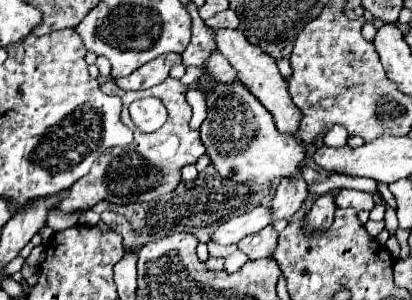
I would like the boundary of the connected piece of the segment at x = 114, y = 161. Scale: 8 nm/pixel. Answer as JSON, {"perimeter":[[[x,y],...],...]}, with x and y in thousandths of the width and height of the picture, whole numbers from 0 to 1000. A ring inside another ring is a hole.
{"perimeter":[[[405,260],[386,287],[371,287],[362,300],[337,300],[337,307],[289,300],[274,267],[260,267],[260,273],[245,273],[245,300],[255,313],[289,320],[299,333],[294,407],[323,433],[328,467],[313,487],[255,500],[235,527],[231,553],[221,553],[216,580],[201,587],[192,607],[182,607],[182,620],[172,620],[163,660],[143,680],[153,707],[216,700],[245,667],[269,673],[269,680],[323,680],[323,673],[386,667],[396,647],[420,640],[430,627],[430,613],[439,607],[439,560],[454,547],[473,547],[483,533],[483,520],[498,513],[498,487],[483,460],[483,440],[459,427],[464,353],[449,333],[454,287],[444,287],[434,267]],[[352,320],[386,327],[396,340],[396,353],[405,360],[410,387],[405,387],[405,407],[396,413],[396,427],[386,427],[386,440],[367,440],[367,447],[342,440],[313,387],[313,347],[337,327],[352,327]]]}

